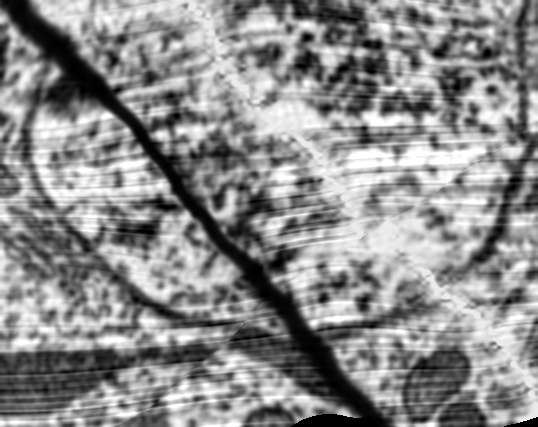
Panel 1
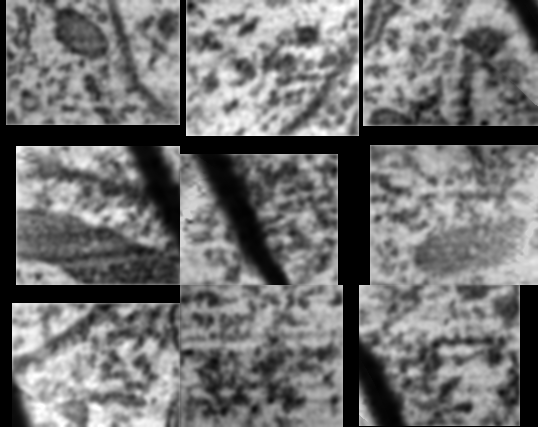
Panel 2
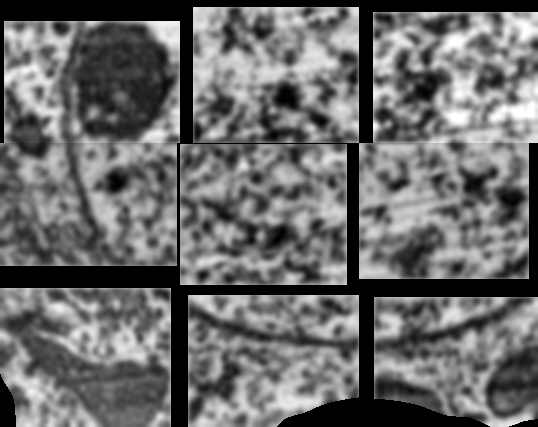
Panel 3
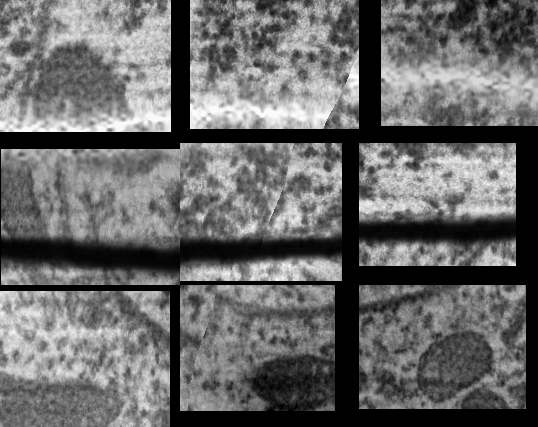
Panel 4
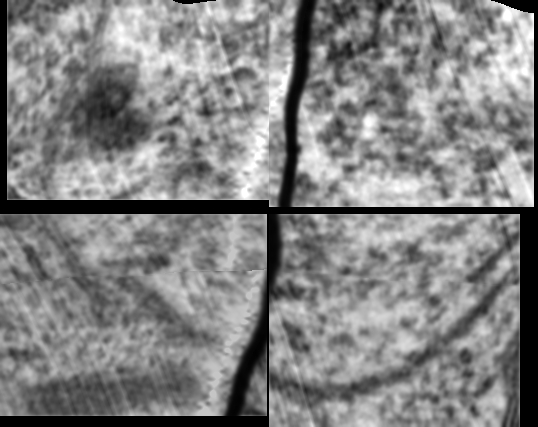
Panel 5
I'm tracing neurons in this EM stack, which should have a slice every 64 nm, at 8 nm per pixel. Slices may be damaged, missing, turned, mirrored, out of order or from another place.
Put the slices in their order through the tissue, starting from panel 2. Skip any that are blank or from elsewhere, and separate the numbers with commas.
2, 5, 1, 4, 3

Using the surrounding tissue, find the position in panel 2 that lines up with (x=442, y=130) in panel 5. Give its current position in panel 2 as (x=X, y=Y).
(x=257, y=370)

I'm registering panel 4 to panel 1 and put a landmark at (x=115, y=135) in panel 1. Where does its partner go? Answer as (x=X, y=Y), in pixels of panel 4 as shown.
(x=149, y=202)

